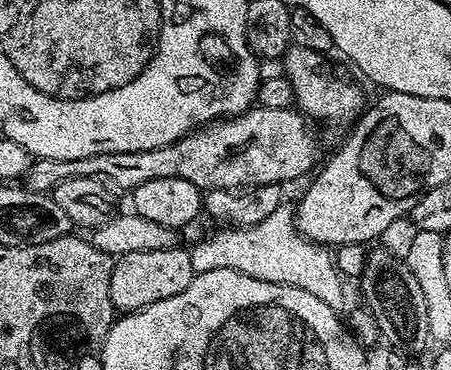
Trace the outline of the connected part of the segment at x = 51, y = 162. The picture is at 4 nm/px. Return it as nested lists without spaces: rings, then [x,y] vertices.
[[[252,107],[237,117],[212,121],[202,129],[186,133],[181,139],[153,151],[110,153],[76,161],[44,157],[32,160],[21,185],[29,193],[45,194],[50,194],[65,179],[74,177],[104,177],[116,190],[124,191],[136,189],[141,183],[149,183],[149,179],[185,179],[185,183],[193,183],[200,191],[243,191],[246,185],[282,186],[285,181],[295,181],[303,176],[306,178],[316,168],[315,156],[319,153],[319,145],[311,128],[312,122],[294,108]]]

